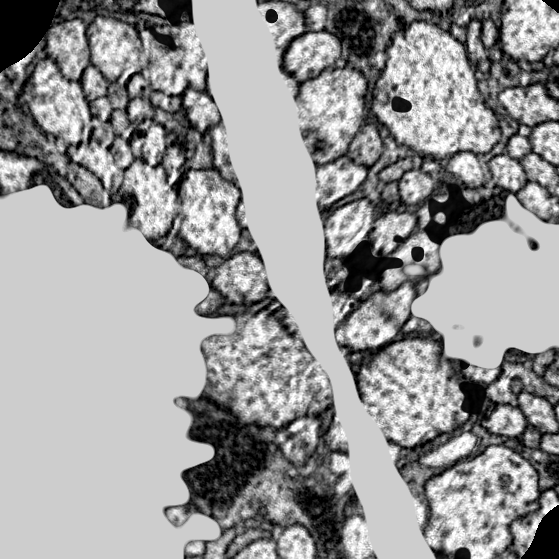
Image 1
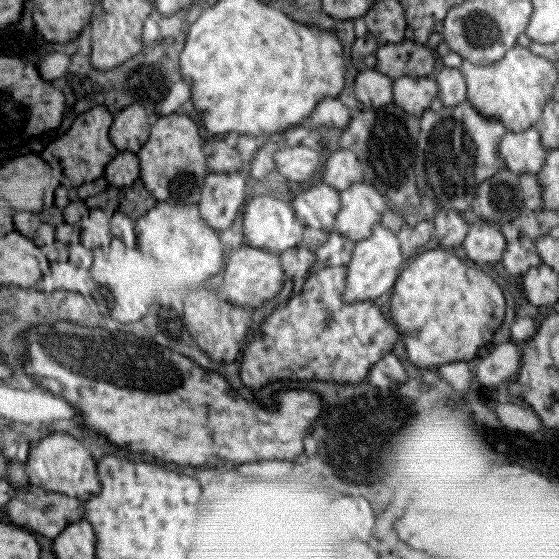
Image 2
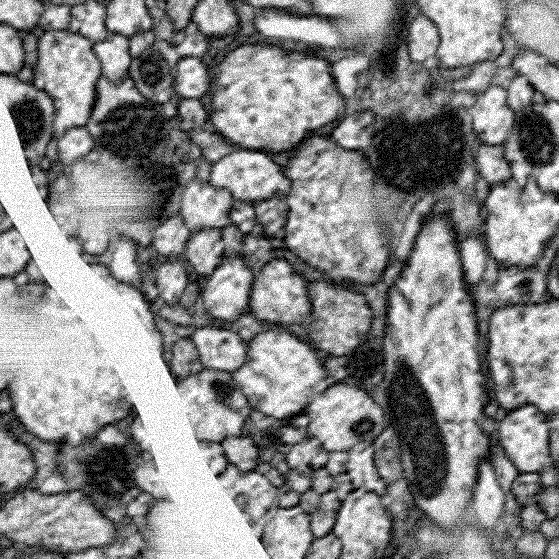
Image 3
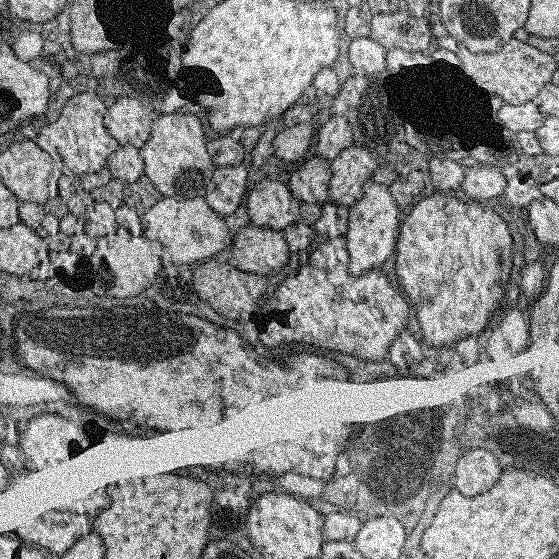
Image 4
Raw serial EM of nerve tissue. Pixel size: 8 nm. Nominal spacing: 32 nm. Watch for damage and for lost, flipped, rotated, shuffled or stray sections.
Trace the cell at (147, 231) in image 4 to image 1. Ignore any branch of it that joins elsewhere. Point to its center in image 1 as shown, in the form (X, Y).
(208, 205)

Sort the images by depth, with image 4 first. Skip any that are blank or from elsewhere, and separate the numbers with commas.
4, 2, 3, 1

